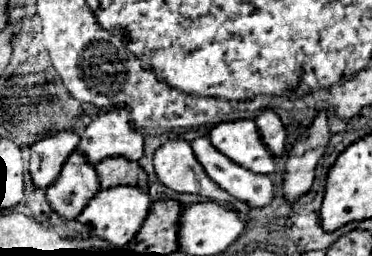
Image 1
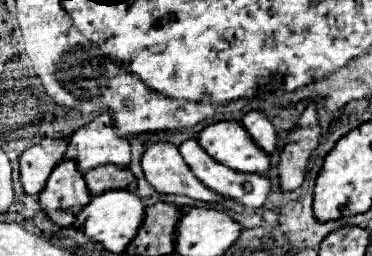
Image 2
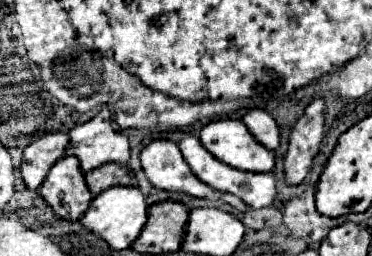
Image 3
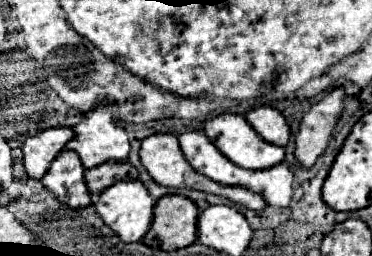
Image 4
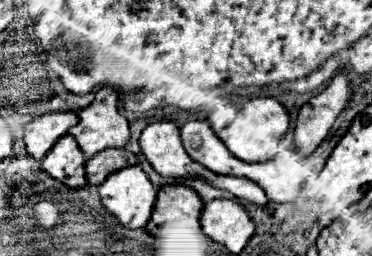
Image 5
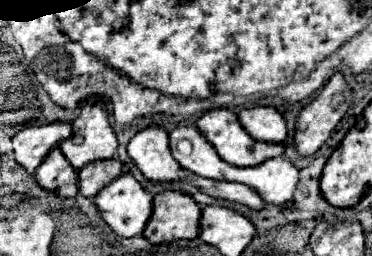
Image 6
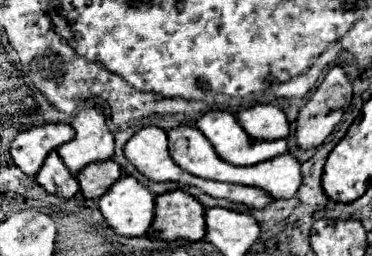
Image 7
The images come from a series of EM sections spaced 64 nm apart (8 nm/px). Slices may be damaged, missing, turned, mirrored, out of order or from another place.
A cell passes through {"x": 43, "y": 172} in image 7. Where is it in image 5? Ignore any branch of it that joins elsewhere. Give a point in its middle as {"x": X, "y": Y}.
{"x": 65, "y": 163}

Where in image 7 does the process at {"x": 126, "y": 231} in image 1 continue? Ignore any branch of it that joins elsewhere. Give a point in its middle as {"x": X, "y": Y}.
{"x": 129, "y": 207}

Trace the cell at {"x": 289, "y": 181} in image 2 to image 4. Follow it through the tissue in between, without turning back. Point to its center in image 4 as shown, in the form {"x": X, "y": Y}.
{"x": 318, "y": 125}

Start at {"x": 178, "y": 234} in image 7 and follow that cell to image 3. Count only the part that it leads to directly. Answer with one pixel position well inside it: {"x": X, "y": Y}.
{"x": 165, "y": 230}

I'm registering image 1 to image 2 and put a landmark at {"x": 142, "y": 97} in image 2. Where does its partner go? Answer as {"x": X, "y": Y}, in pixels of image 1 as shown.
{"x": 157, "y": 91}

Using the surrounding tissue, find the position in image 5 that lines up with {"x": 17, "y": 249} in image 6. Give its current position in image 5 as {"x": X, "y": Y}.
{"x": 24, "y": 232}

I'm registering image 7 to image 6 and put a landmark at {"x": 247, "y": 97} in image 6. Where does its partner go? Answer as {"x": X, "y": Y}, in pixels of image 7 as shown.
{"x": 243, "y": 98}

